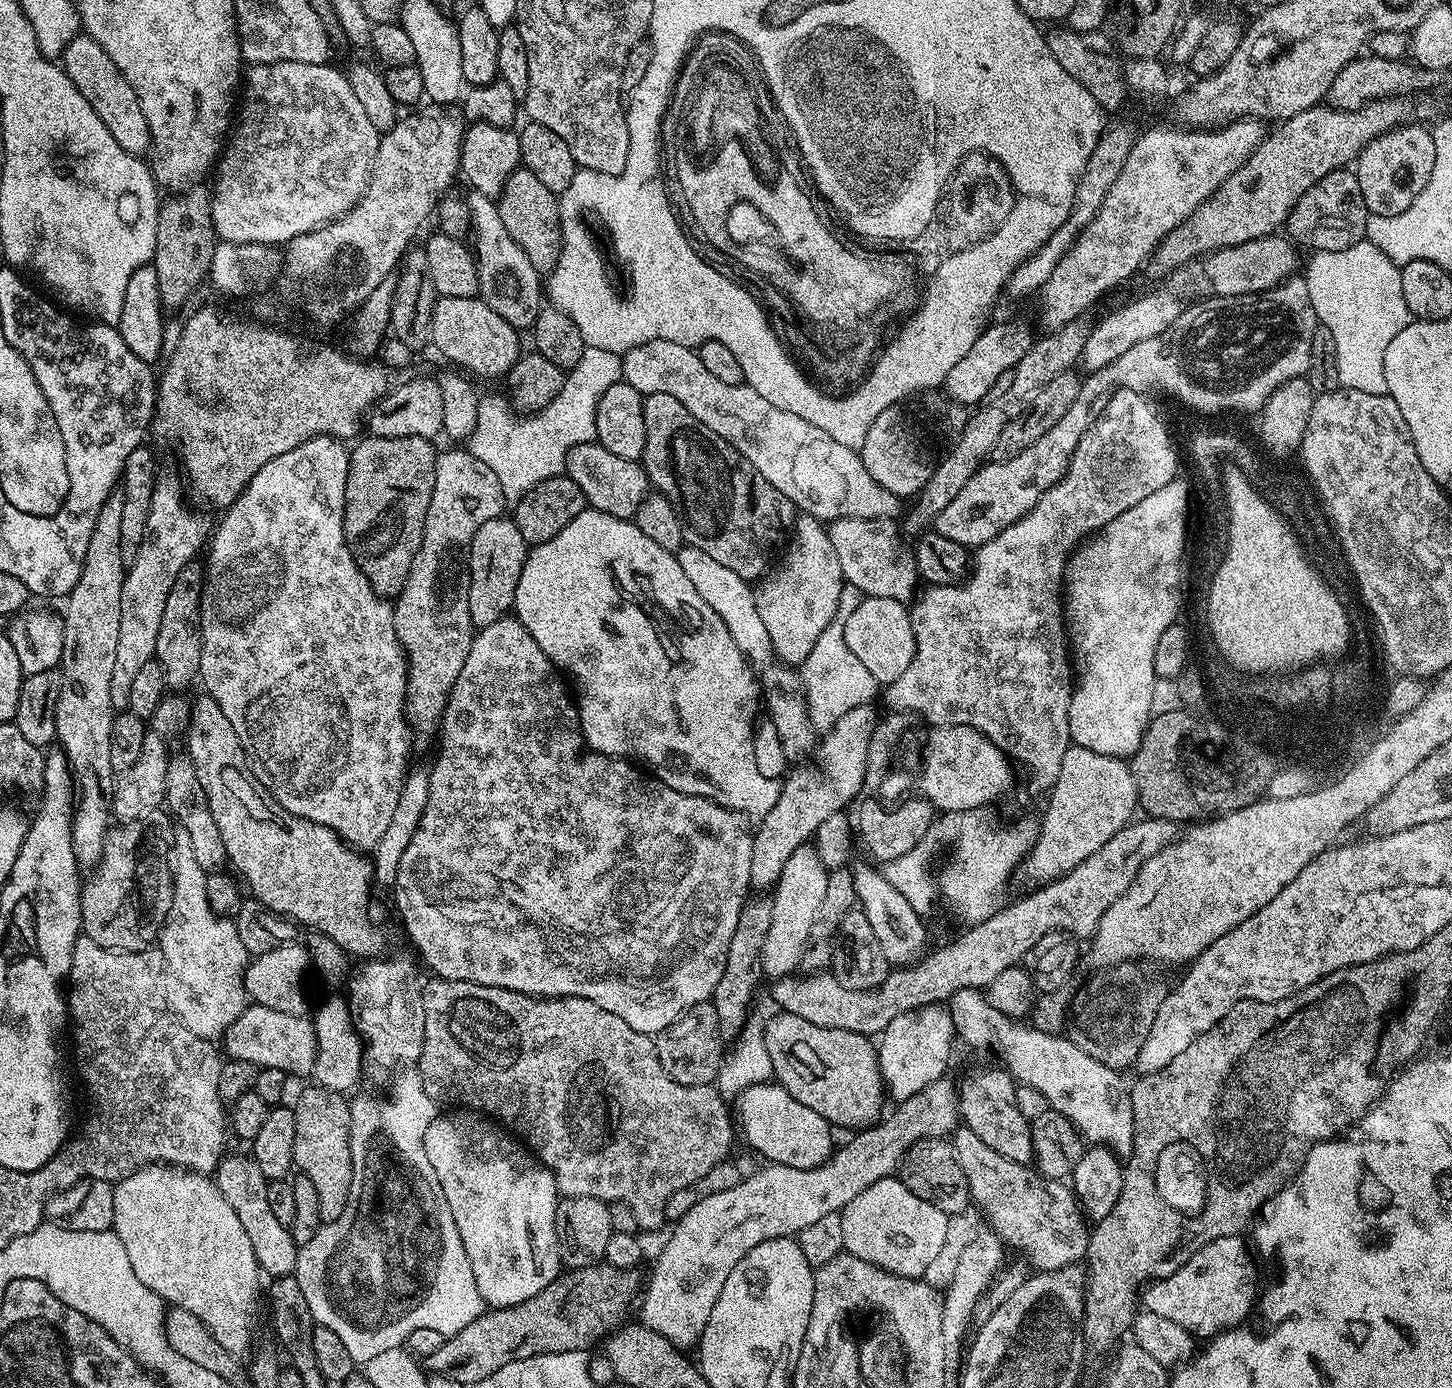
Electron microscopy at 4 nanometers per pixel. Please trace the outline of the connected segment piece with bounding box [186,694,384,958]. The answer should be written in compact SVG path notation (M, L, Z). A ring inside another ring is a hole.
M200 694L190 705L186 751L194 762L194 770L198 770L198 782L202 782L202 790L206 790L210 814L214 814L218 834L222 834L222 846L226 846L228 864L236 867L235 875L243 881L246 888L248 883L248 888L252 891L249 893L258 903L267 906L271 912L296 921L297 925L304 927L305 924L305 929L326 934L326 938L334 938L334 942L338 942L338 946L342 946L349 957L379 957L383 953L380 951L384 948L384 936L368 917L368 883L371 885L374 880L371 859L363 851L346 844L334 830L287 812L271 791L252 777L252 772L248 769L249 761L244 757L244 748L238 742L238 734L234 734L234 726L230 726L226 714L218 710L218 702L214 702L214 698Z

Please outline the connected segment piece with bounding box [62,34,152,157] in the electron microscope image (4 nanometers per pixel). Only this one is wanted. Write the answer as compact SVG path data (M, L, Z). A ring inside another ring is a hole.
M78 34L64 47L62 67L82 98L94 106L94 114L106 122L106 130L114 134L114 142L118 142L122 150L143 157L152 146L150 126L146 126L146 114L142 114L138 94L134 94L130 82L126 82L114 62L110 62L110 54L106 54L106 50L102 50L102 46L98 46L98 42L94 42L87 34Z

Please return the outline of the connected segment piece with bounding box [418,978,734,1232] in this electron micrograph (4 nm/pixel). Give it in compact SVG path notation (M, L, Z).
M432 978L422 987L422 1010L424 1011L424 1045L418 1061L418 1071L426 1094L440 1106L459 1106L464 1110L475 1110L493 1121L499 1122L509 1133L515 1134L530 1149L533 1157L552 1172L557 1193L561 1197L577 1196L578 1198L598 1198L610 1205L624 1202L630 1206L631 1213L637 1219L637 1226L645 1232L656 1232L665 1227L663 1210L670 1194L688 1187L698 1178L703 1178L714 1166L727 1161L732 1148L734 1120L725 1097L712 1084L702 1086L682 1086L674 1082L662 1070L658 1062L658 1050L655 1039L638 1030L630 1030L627 1022L622 1022L618 1014L602 1010L581 996L562 996L559 998L541 998L527 996L521 992L511 992L494 986L478 986L474 982L461 980L441 980Z

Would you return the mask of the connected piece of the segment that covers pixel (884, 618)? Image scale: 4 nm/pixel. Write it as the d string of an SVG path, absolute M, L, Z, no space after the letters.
M864 596L861 605L846 621L845 642L870 674L874 674L877 685L887 686L902 678L902 670L910 666L916 653L912 618L905 601Z

